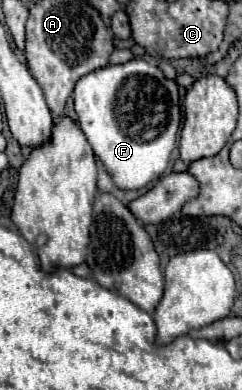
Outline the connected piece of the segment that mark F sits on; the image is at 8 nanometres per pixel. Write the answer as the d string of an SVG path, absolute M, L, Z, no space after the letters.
M132 59L122 65L96 69L78 79L74 109L80 129L116 187L142 189L168 167L182 115L178 85L174 79L164 77L158 67L144 59Z

